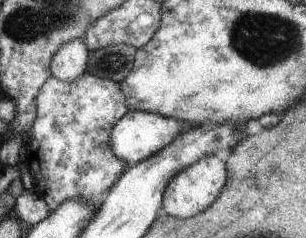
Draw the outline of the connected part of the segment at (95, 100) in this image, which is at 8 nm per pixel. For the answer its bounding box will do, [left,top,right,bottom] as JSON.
[24,73,130,214]

